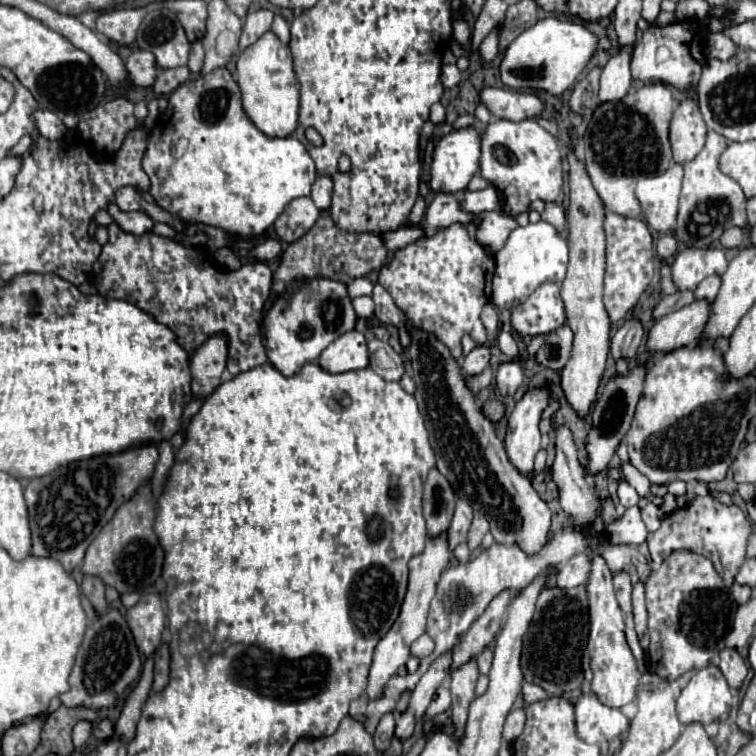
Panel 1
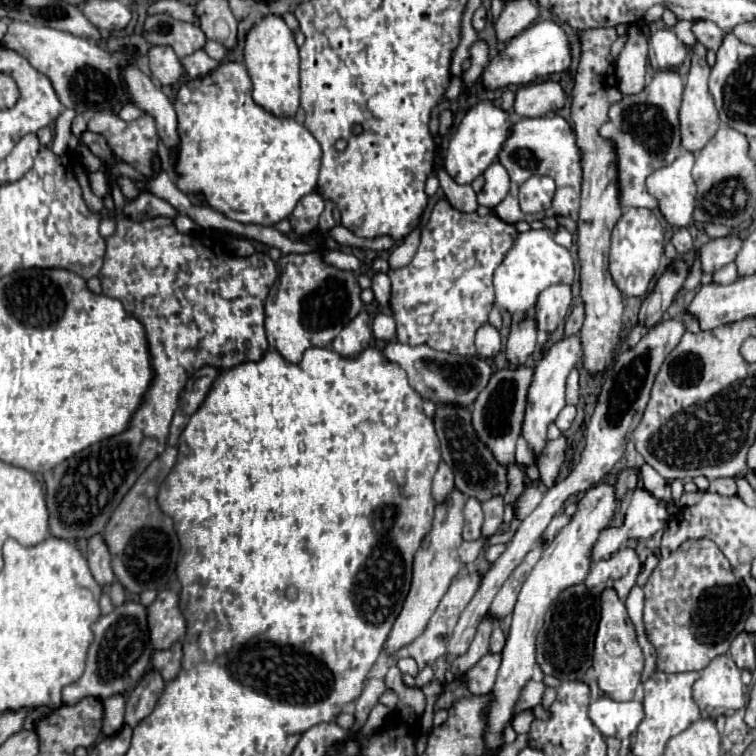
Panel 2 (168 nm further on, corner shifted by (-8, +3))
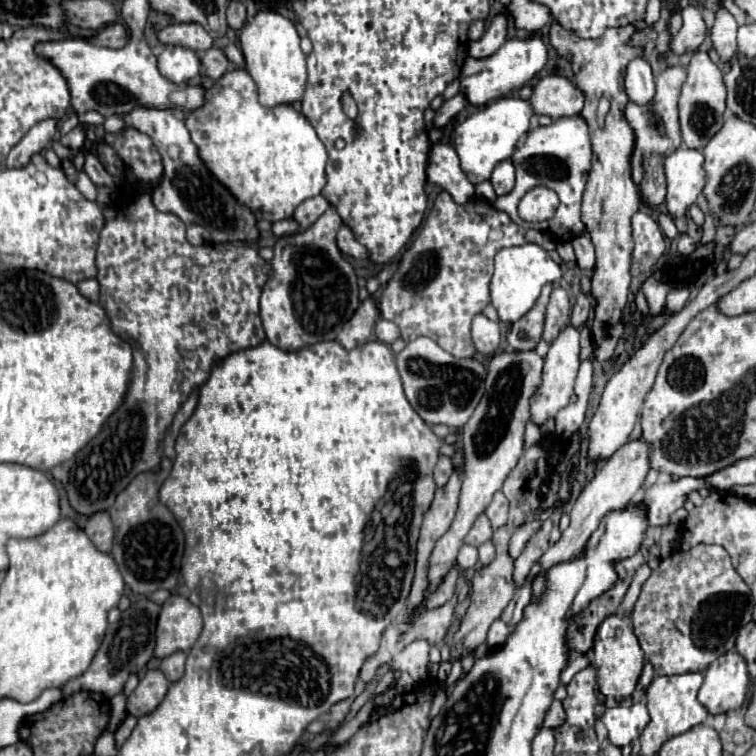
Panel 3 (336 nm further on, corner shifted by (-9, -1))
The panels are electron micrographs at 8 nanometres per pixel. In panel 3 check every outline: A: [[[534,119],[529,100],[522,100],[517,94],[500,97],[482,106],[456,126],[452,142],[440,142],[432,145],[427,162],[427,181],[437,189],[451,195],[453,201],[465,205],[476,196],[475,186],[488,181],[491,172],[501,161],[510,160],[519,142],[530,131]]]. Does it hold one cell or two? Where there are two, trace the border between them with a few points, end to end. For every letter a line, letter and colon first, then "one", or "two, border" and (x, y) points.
A: two, border (452, 141), (460, 168), (474, 186)

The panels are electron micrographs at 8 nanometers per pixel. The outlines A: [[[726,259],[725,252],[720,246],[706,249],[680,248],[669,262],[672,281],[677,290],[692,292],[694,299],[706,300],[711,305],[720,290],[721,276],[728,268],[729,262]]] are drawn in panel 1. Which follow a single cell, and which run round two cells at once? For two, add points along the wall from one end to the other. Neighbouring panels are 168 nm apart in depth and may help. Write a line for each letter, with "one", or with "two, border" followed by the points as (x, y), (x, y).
A: two, border (720, 276), (716, 274), (708, 275), (693, 292)

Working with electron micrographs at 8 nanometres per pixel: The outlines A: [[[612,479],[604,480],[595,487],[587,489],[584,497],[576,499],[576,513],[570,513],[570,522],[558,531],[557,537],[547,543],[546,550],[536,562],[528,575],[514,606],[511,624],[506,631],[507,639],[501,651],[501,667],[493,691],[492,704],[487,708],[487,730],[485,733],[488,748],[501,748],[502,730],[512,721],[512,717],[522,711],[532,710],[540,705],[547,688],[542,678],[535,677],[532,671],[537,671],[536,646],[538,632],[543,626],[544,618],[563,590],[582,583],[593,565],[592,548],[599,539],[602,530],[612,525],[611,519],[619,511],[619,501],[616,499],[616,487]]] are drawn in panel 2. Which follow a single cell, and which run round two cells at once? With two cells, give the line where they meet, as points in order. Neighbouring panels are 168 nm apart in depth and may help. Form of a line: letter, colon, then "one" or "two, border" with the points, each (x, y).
A: two, border (534, 677), (522, 687), (517, 696), (513, 705), (513, 715)

